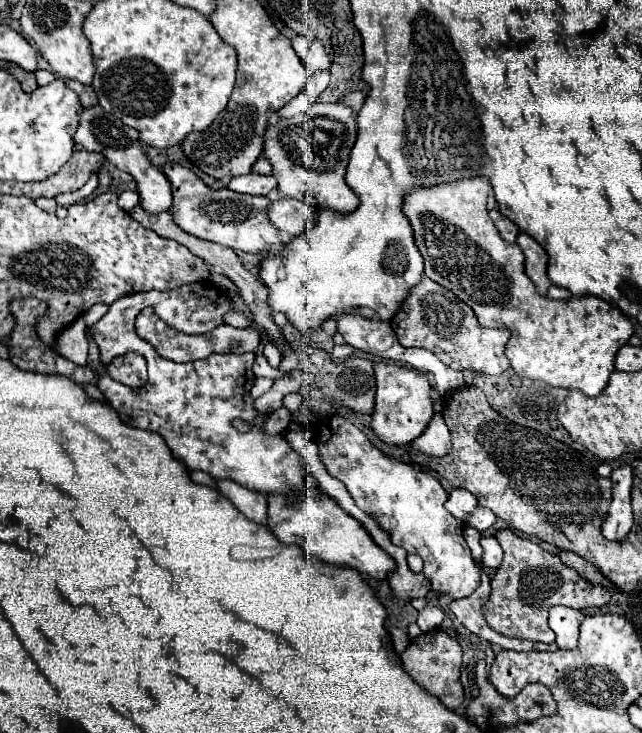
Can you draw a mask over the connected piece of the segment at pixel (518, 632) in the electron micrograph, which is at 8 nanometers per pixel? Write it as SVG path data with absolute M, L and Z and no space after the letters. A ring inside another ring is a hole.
M498 530L496 540L504 548L504 562L492 576L492 592L488 602L482 606L488 626L504 636L528 638L538 642L554 642L554 632L548 626L548 610L556 604L568 608L594 608L604 606L610 600L610 592L600 586L584 580L574 568L562 564L562 560L544 550L538 542L520 538L512 530Z

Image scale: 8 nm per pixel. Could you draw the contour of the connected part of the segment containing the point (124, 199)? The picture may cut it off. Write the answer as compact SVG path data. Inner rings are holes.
M122 192L120 194L120 200L118 200L118 206L126 212L130 212L134 206L138 206L138 194L136 192Z

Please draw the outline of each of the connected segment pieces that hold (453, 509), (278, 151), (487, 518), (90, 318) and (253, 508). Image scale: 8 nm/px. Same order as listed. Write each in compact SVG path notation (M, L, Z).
M454 488L454 490L450 490L448 500L446 500L444 506L446 506L446 510L448 510L450 514L454 514L458 520L464 520L464 518L478 506L478 502L476 502L474 494L470 494L468 490Z
M314 104L306 114L298 118L290 118L290 122L276 122L266 128L264 134L264 158L272 164L272 176L278 182L278 192L284 198L298 198L318 210L328 208L340 214L350 214L358 208L360 200L346 184L346 166L350 158L350 150L356 142L356 116L344 104Z
M478 506L478 508L466 518L466 524L470 524L472 528L476 528L476 530L480 530L480 532L488 530L494 522L496 522L496 516L494 516L490 510L482 508L482 506Z
M94 304L94 306L84 314L84 322L86 322L86 326L88 326L88 328L94 326L106 312L108 312L108 306L106 306L106 304Z
M218 480L216 488L234 502L234 506L252 522L266 524L266 496L256 490L248 490L234 480Z

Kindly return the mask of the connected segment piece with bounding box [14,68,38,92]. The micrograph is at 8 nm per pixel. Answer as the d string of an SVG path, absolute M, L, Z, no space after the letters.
M14 70L14 76L20 80L20 84L22 84L22 90L26 90L26 92L32 92L38 84L36 84L36 78L34 78L34 74L32 72L26 72L26 70Z

